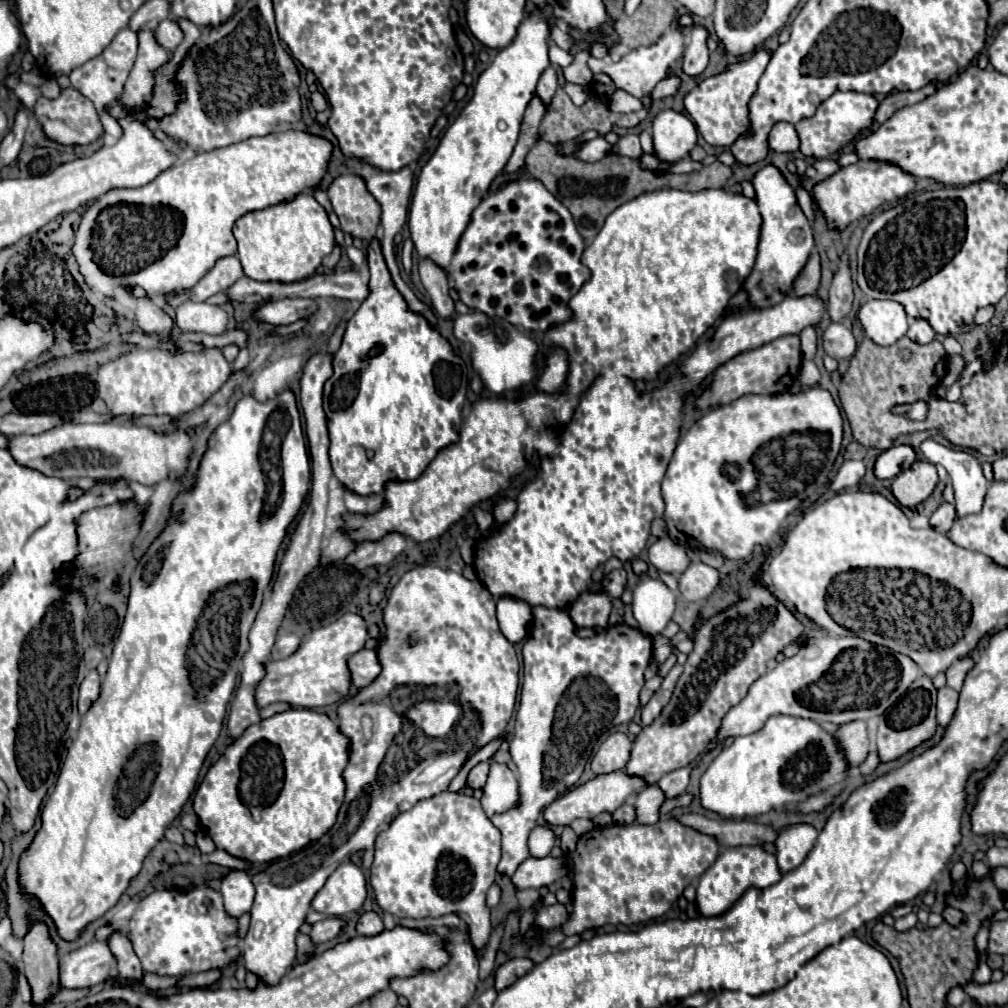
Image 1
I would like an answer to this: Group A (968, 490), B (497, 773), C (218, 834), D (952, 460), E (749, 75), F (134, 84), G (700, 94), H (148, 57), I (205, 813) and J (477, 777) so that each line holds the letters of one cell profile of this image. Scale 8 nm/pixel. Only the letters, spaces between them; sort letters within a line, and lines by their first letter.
A D
B
C I
E G
F H
J

